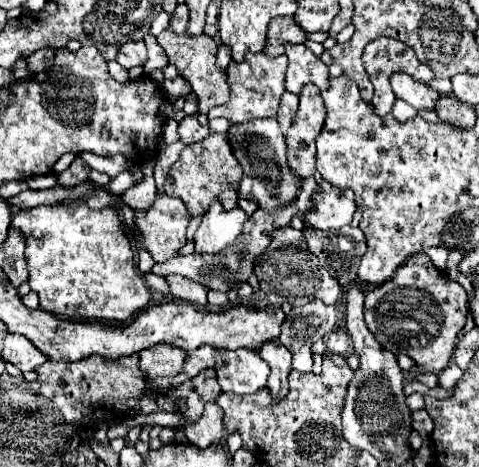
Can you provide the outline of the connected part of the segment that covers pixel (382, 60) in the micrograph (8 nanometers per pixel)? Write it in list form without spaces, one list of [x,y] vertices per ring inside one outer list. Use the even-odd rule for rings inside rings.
[[[379,38],[379,40],[369,42],[367,48],[365,48],[365,52],[363,52],[363,64],[365,64],[365,70],[367,70],[373,86],[375,86],[373,106],[375,106],[375,112],[377,112],[379,116],[389,114],[389,112],[391,112],[391,106],[393,106],[393,102],[395,102],[395,94],[393,94],[391,84],[389,84],[391,72],[401,70],[401,72],[407,72],[407,74],[411,74],[413,78],[425,80],[425,82],[429,82],[429,80],[435,76],[433,70],[431,70],[431,66],[419,62],[419,58],[415,56],[415,52],[413,52],[407,44],[403,44],[403,42],[399,42],[399,40],[393,40],[393,38]]]

